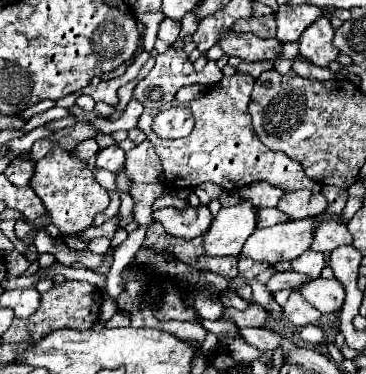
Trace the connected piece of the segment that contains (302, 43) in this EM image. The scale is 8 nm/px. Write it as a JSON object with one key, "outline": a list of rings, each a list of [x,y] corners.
{"outline":[[[325,16],[317,18],[309,26],[309,30],[305,30],[301,34],[301,38],[297,40],[299,42],[299,54],[317,66],[327,66],[339,54],[339,50],[331,44],[333,34],[335,34],[335,30],[331,28],[329,20]]]}

